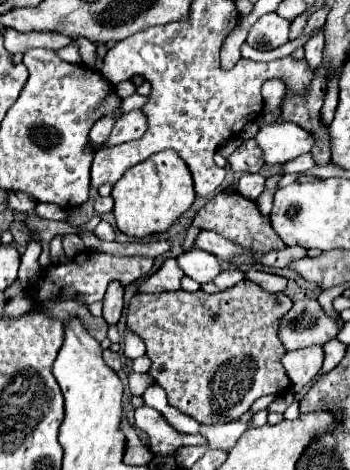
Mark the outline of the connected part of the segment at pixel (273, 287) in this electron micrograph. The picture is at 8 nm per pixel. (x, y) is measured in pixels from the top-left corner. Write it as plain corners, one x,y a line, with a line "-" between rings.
249,269
245,273
245,277
249,281
255,281
257,285
261,285
265,291
269,293
281,293
285,291
287,287
287,279
281,277
281,275
273,275
273,273
267,273
267,271
257,271
257,269

